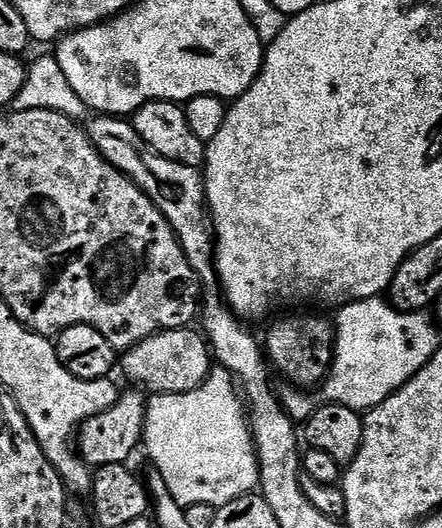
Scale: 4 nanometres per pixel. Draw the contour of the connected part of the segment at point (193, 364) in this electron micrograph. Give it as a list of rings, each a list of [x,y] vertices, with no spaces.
[[[191,326],[153,334],[126,349],[121,356],[121,372],[123,368],[136,389],[151,394],[181,394],[197,390],[197,386],[207,381],[212,367],[213,353],[207,337]]]

